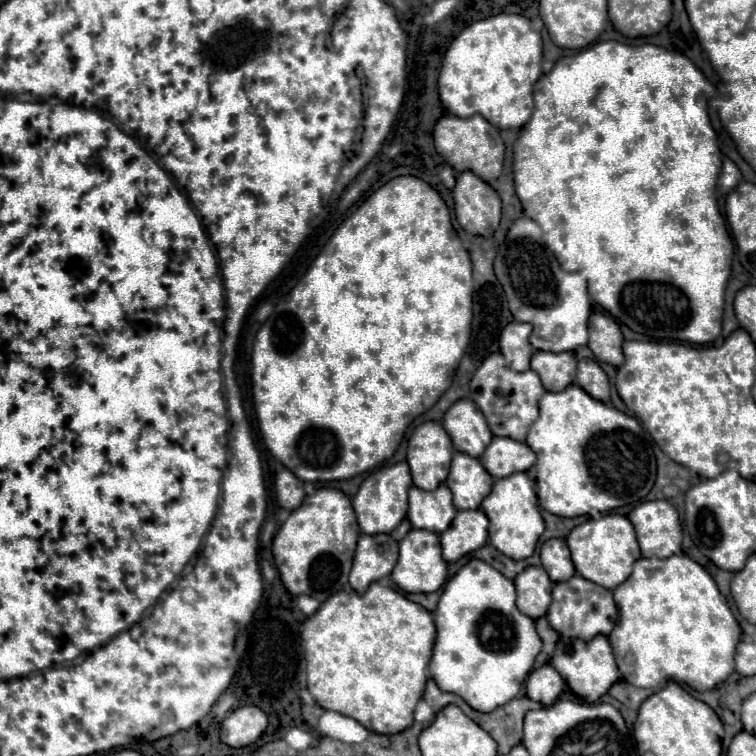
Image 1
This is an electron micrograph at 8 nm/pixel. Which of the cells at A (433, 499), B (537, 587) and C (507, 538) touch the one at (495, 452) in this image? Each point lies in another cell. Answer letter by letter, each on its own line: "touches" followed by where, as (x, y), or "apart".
A: apart
B: apart
C: touches (511, 474)

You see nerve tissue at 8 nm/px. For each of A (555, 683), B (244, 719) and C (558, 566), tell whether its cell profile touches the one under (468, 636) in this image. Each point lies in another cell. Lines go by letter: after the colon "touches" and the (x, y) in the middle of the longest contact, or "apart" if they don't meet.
A: touches (527, 676)
B: apart
C: apart

